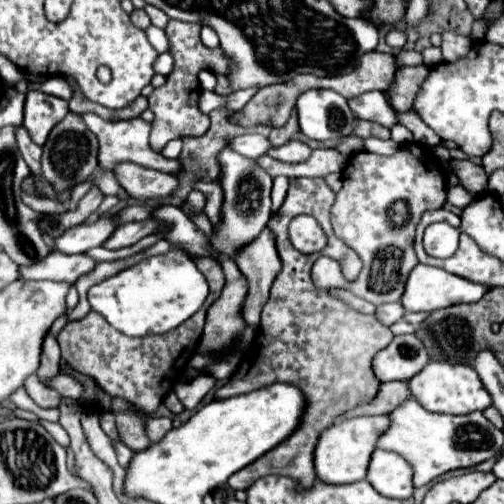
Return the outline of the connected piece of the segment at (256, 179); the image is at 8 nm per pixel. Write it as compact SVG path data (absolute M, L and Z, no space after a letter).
M224 147L218 153L220 169L222 169L222 189L224 189L224 209L222 209L222 221L220 221L220 231L212 237L212 245L224 253L226 257L234 259L234 253L244 247L264 225L268 223L272 211L270 211L270 189L272 189L272 177L256 169L256 161L248 157L240 157L238 153L232 153L232 149Z

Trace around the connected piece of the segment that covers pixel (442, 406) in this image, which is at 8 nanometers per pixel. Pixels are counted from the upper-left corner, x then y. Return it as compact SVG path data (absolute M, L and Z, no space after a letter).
M428 363L418 375L408 381L412 397L428 411L448 413L448 415L468 415L474 411L484 411L492 405L490 393L484 389L474 367L450 365L450 363Z

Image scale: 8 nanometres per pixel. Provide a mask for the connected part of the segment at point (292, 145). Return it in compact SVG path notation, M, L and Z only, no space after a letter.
M292 139L292 141L288 141L282 147L270 149L268 155L274 157L274 159L280 159L280 161L286 161L286 163L302 163L302 161L306 161L312 155L312 147L308 147L302 141Z

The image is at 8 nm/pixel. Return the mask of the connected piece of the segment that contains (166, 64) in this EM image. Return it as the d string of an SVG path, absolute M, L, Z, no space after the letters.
M162 53L156 61L154 61L154 71L160 75L168 75L172 71L172 57L168 53Z

